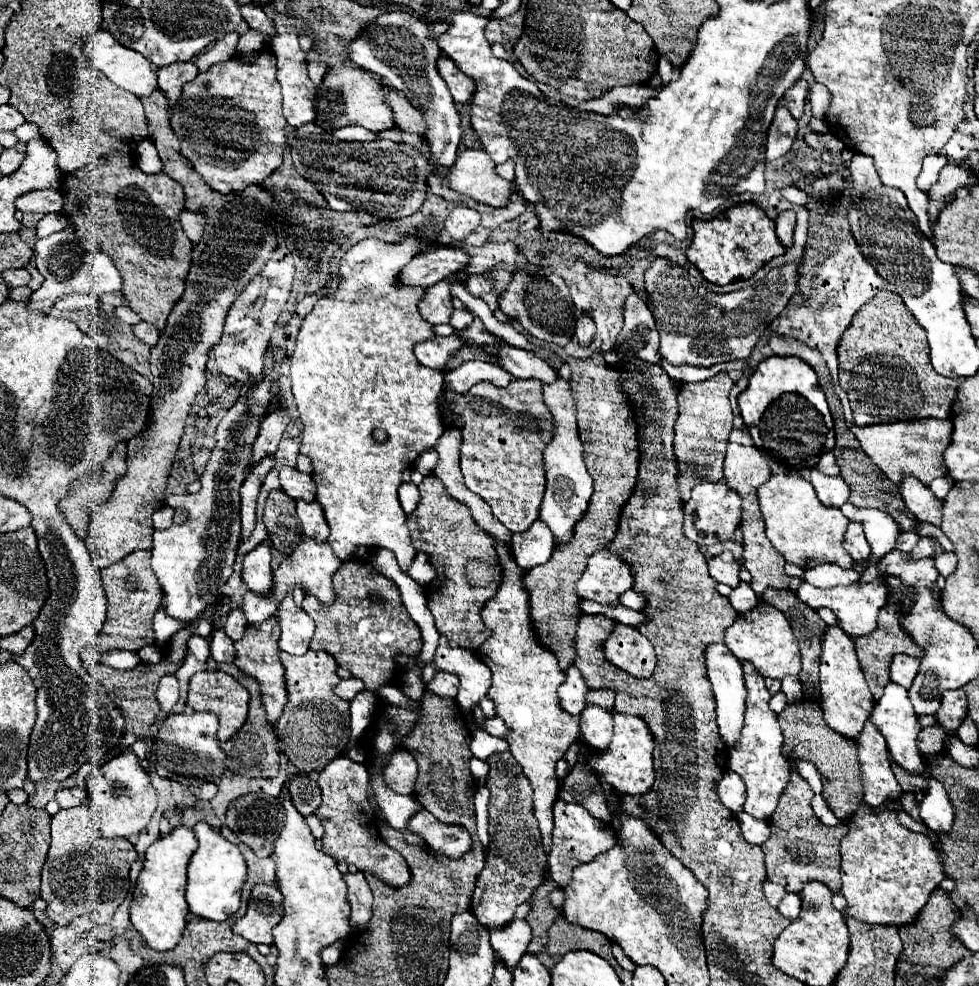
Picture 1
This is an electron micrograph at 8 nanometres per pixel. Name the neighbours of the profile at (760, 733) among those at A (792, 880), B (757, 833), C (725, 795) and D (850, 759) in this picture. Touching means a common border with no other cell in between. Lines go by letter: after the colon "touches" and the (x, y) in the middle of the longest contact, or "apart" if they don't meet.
A: touches (783, 790)
B: touches (754, 816)
C: touches (744, 785)
D: touches (782, 738)

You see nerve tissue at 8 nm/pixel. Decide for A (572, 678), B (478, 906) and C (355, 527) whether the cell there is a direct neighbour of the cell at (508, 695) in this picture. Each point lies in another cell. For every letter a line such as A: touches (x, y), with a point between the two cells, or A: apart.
A: touches (558, 698)
B: touches (531, 800)
C: touches (439, 438)

